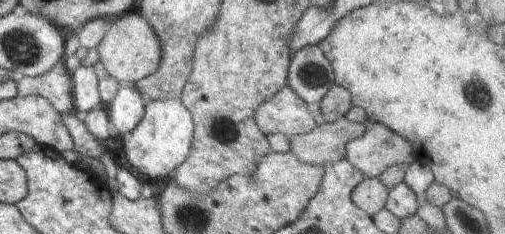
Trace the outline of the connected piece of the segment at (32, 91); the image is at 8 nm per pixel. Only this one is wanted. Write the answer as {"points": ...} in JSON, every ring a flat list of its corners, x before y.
{"points":[[64,61,56,64,47,74,38,77,19,77,16,87,19,97,45,97,60,115,74,110,72,78]]}

